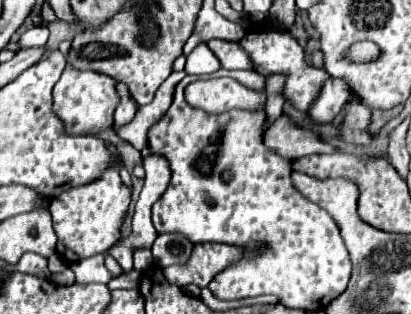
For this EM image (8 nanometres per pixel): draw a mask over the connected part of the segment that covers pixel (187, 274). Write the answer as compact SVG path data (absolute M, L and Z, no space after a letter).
M197 243L187 263L165 267L163 273L169 281L181 287L189 283L207 287L219 271L223 271L229 263L237 261L239 257L241 257L239 247L221 245L221 243Z

